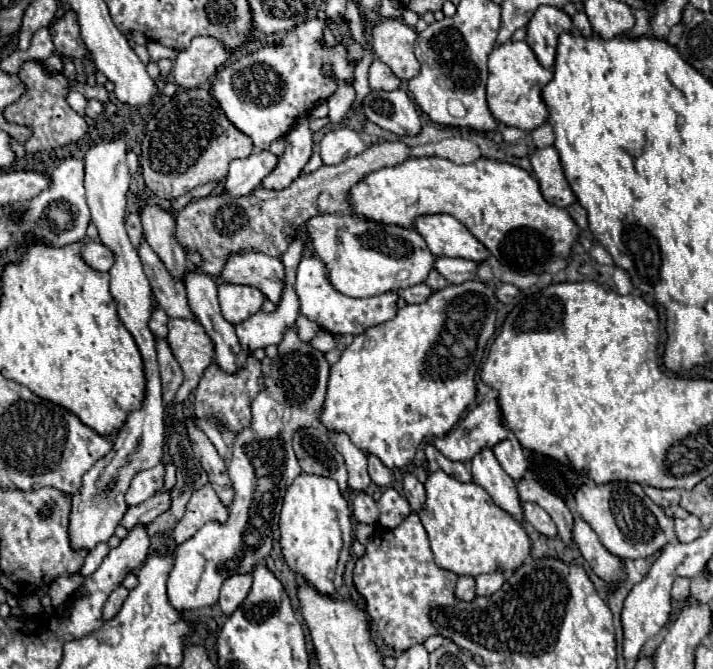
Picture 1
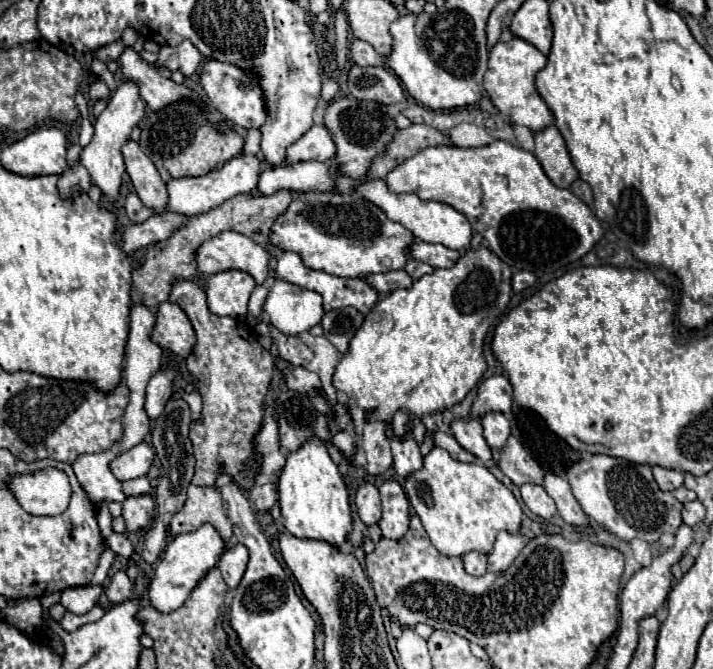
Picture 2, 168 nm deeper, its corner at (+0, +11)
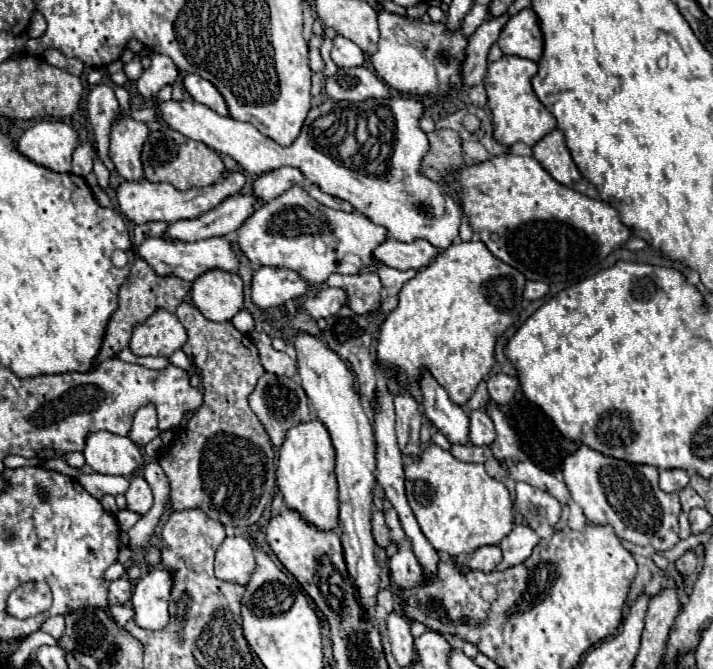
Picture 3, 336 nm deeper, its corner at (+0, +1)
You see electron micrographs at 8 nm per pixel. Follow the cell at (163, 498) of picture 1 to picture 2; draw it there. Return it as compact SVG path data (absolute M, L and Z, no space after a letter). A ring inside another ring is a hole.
M137 477L131 481L123 481L123 493L125 495L149 495L151 485L149 485L147 477Z

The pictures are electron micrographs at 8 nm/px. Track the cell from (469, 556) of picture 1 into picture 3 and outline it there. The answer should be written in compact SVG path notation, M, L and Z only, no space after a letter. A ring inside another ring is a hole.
M427 445L421 453L421 459L405 467L405 489L409 507L413 509L423 535L441 555L449 555L455 559L461 555L469 555L479 547L497 545L513 529L513 501L507 487L489 477L483 465L461 463L449 451L443 451L437 445Z

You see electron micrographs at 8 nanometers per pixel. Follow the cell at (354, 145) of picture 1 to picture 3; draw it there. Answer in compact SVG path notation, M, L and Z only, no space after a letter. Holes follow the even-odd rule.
M279 167L279 169L269 171L269 173L261 175L259 179L255 179L251 183L251 191L267 201L271 197L277 197L277 195L285 193L287 189L291 189L295 185L301 185L303 181L305 181L305 175L299 169Z

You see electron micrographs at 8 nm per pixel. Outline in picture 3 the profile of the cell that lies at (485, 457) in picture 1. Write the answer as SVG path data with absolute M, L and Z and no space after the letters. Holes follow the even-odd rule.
M425 375L421 381L423 407L427 419L437 425L437 429L451 441L459 445L469 445L469 417L455 405L431 375Z

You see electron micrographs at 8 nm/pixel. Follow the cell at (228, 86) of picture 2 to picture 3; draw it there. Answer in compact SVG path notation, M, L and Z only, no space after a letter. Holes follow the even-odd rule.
M191 73L191 75L185 75L185 77L183 77L183 87L187 89L187 93L189 93L197 103L203 103L203 105L211 107L213 111L217 111L219 115L229 117L229 107L227 107L223 95L219 93L219 89L217 89L211 81L207 81L207 79Z

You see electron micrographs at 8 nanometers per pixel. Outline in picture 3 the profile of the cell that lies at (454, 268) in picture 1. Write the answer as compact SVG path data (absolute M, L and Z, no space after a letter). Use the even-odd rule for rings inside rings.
M387 239L383 245L375 249L375 259L387 267L395 269L425 269L437 259L439 251L427 243L425 239L417 239L415 243L399 243L395 239Z

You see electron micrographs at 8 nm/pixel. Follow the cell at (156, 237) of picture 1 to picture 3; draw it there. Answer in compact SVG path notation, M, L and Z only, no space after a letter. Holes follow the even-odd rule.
M123 117L111 125L111 147L109 155L117 173L127 181L143 181L141 165L141 147L149 135L145 123L135 121L133 117Z

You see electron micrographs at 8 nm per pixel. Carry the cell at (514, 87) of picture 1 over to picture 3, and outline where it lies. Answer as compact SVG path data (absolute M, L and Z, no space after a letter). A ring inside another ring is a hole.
M503 55L499 61L493 61L485 75L485 89L487 89L487 105L493 113L495 123L495 139L503 145L513 145L523 141L527 145L535 145L547 133L557 127L555 117L539 103L537 95L531 87L531 77L537 73L537 63L523 57L509 57Z

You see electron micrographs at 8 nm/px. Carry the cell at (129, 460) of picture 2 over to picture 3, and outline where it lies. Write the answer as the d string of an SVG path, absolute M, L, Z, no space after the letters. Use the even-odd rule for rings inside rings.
M99 431L87 437L85 461L95 473L133 477L145 465L143 451L129 437Z

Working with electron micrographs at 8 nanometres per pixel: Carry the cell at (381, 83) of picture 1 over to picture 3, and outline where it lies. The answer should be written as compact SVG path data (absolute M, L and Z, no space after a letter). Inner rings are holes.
M339 35L339 37L335 37L335 45L333 45L333 51L331 51L331 59L335 61L337 67L349 69L349 67L363 65L365 55L363 55L363 51L353 41L349 41L349 39L345 39L345 37Z

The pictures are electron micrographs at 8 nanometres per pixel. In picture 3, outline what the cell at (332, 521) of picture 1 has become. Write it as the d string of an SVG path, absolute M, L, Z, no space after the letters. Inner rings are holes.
M317 419L299 423L287 433L277 461L277 487L285 507L299 513L301 519L321 531L335 531L339 525L339 501L335 481L335 451L325 425Z

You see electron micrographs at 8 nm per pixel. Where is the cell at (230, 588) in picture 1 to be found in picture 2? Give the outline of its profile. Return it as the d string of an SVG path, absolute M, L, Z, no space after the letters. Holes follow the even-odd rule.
M235 543L235 545L227 547L227 549L221 553L217 567L219 567L225 583L227 583L231 589L235 589L235 587L239 585L239 581L241 581L241 577L243 577L243 573L245 573L247 561L249 561L249 557L247 557L247 547L245 547L243 543Z

